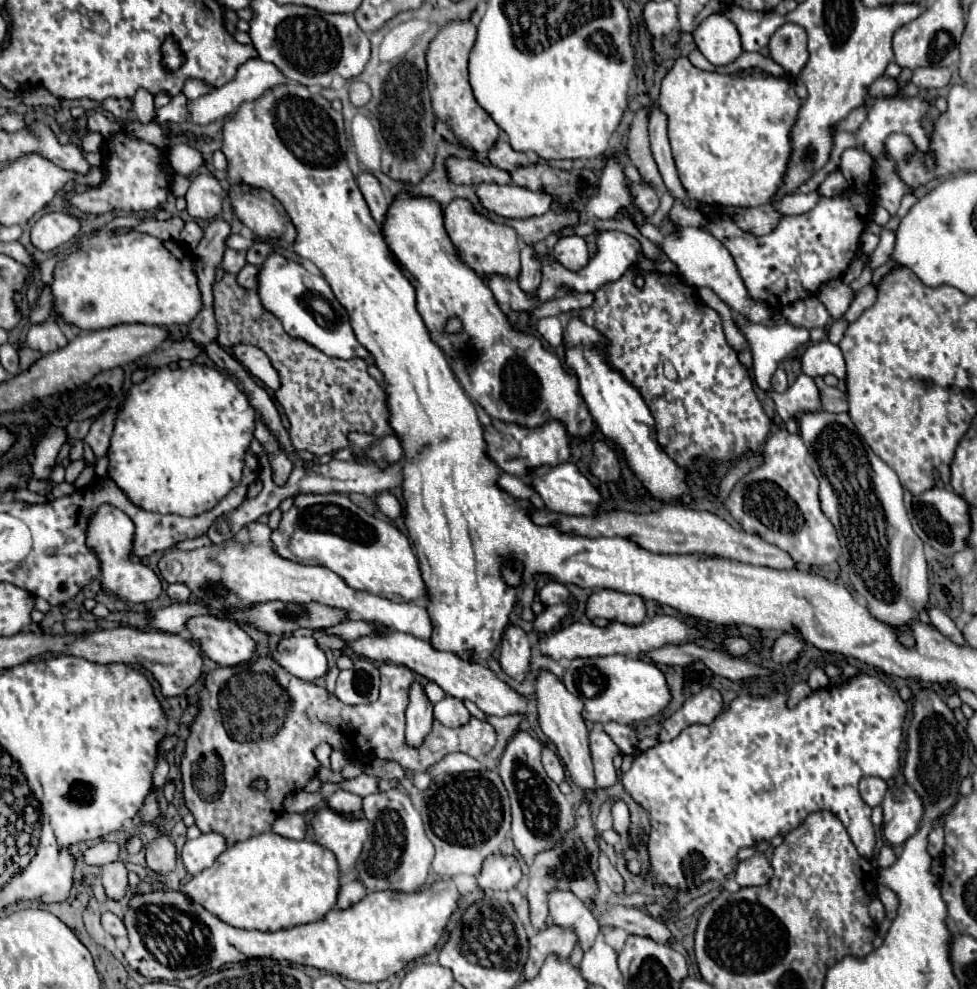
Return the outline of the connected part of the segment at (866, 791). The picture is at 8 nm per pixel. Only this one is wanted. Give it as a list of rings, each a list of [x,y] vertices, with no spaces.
[[[863,778],[859,782],[859,792],[861,792],[861,798],[871,806],[879,806],[883,802],[883,796],[885,796],[885,790],[887,790],[887,784],[881,780],[881,778]]]

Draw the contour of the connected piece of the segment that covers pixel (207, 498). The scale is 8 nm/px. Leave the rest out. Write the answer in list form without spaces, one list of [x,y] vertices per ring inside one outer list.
[[[193,364],[189,368],[159,368],[155,372],[151,372],[149,376],[145,376],[143,382],[139,384],[131,384],[131,388],[125,392],[123,400],[121,400],[121,410],[115,418],[115,428],[111,434],[111,446],[107,452],[109,458],[109,478],[115,480],[115,484],[125,492],[125,496],[141,510],[147,512],[159,512],[159,514],[177,514],[177,516],[199,516],[203,512],[209,512],[211,508],[215,508],[215,504],[227,496],[239,482],[241,482],[241,474],[243,474],[243,466],[245,466],[245,454],[251,446],[253,440],[253,430],[255,430],[255,410],[249,402],[249,394],[245,390],[241,390],[241,386],[229,376],[219,372],[217,368],[205,366],[205,364]]]

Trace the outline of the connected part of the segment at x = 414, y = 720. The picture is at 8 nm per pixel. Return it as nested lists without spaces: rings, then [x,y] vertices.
[[[415,682],[411,686],[411,694],[409,694],[411,702],[407,708],[407,728],[405,728],[405,744],[411,748],[419,748],[427,734],[431,732],[431,724],[433,724],[433,704],[425,698],[423,688],[419,682]]]

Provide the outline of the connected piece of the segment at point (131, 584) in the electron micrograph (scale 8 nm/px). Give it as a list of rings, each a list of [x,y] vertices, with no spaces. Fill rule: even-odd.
[[[101,504],[89,520],[87,546],[97,554],[101,562],[101,588],[105,590],[105,594],[125,598],[131,604],[151,602],[151,600],[157,600],[161,594],[161,580],[149,566],[131,562],[133,534],[135,534],[135,526],[123,510],[111,504]]]

